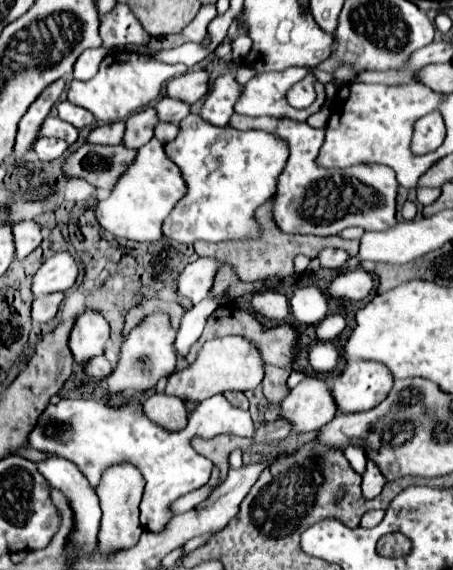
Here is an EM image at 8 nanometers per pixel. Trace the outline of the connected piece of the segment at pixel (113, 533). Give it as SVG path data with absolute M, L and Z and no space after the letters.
M116 463L108 467L96 487L96 495L100 499L102 509L102 521L100 521L100 533L98 533L98 545L100 551L110 553L116 549L132 547L140 533L144 531L138 521L138 505L144 493L144 477L140 477L140 471L132 463Z

